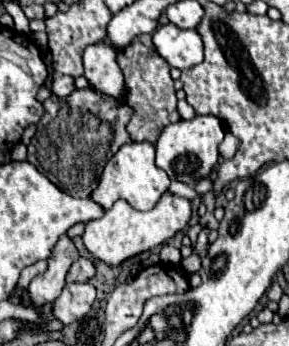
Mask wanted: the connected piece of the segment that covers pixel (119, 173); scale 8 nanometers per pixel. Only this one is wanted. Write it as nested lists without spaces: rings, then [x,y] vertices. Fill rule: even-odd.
[[[131,142],[121,146],[105,164],[99,186],[93,190],[91,198],[99,202],[105,210],[113,206],[115,200],[123,198],[137,210],[151,210],[155,202],[167,192],[169,176],[165,170],[155,166],[155,146],[151,142]]]

